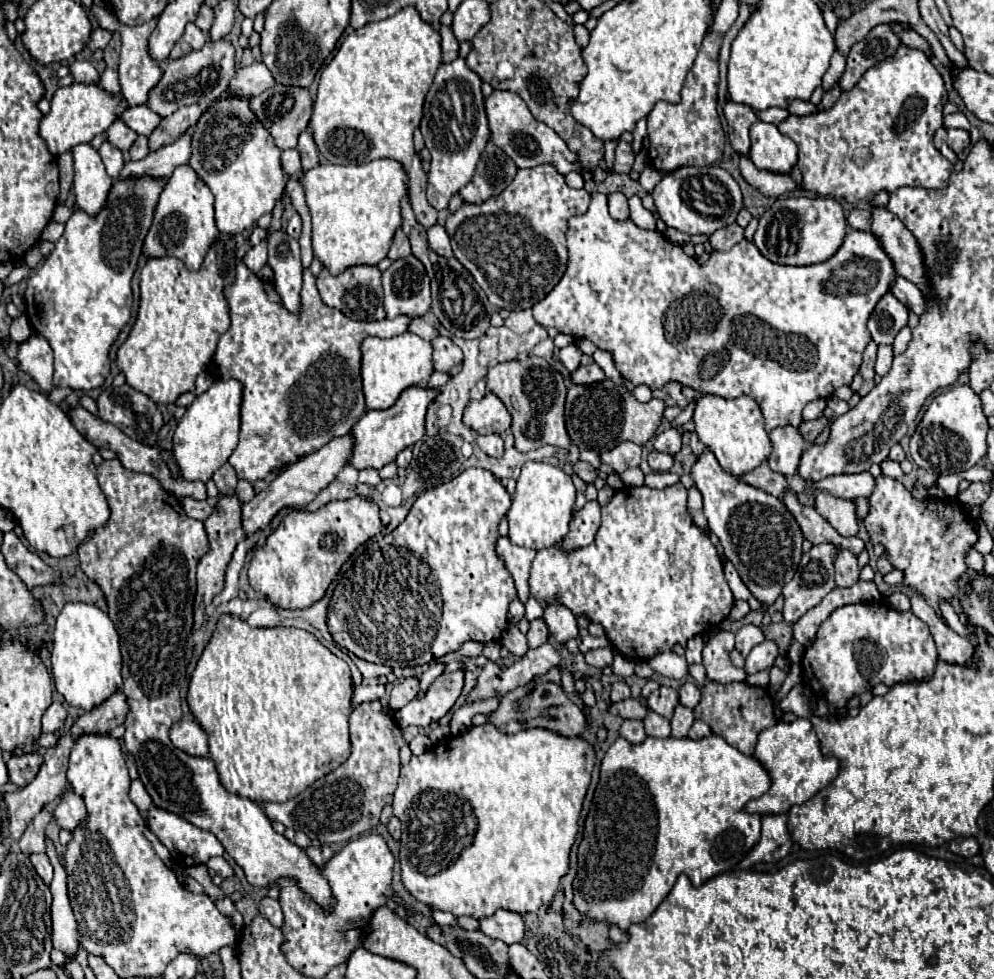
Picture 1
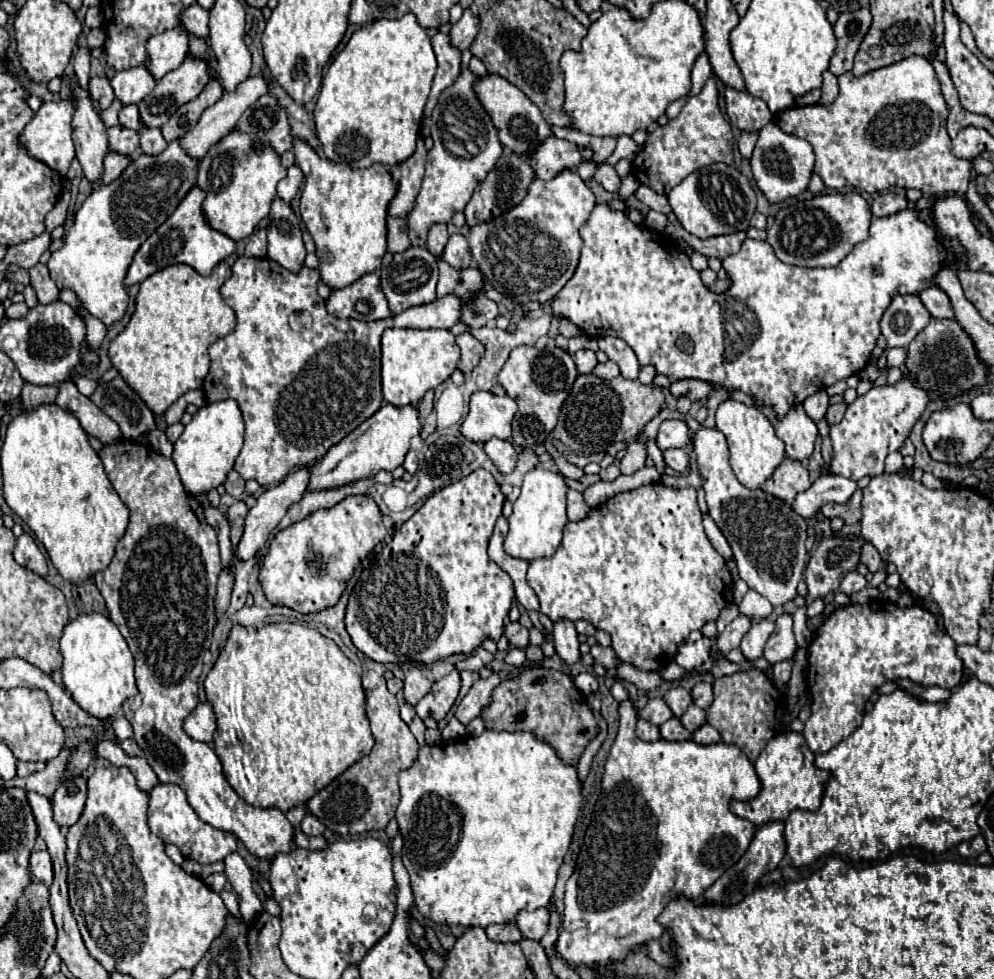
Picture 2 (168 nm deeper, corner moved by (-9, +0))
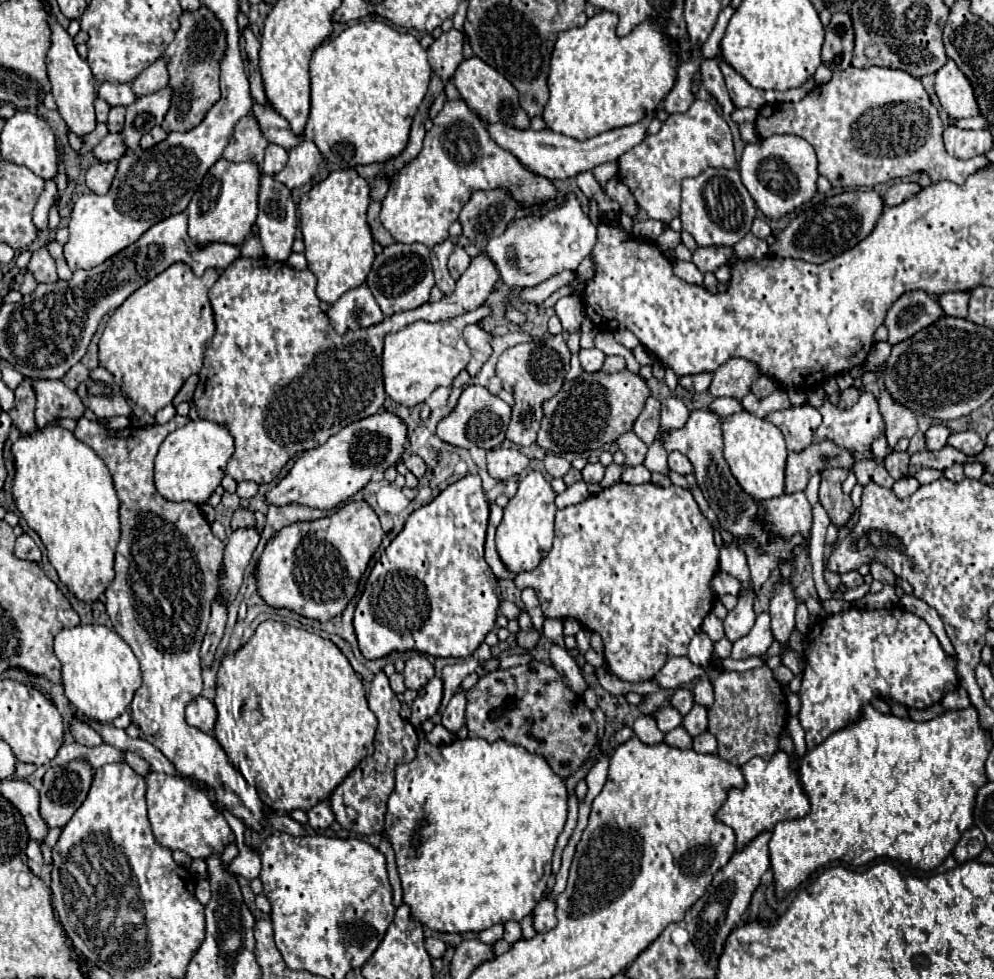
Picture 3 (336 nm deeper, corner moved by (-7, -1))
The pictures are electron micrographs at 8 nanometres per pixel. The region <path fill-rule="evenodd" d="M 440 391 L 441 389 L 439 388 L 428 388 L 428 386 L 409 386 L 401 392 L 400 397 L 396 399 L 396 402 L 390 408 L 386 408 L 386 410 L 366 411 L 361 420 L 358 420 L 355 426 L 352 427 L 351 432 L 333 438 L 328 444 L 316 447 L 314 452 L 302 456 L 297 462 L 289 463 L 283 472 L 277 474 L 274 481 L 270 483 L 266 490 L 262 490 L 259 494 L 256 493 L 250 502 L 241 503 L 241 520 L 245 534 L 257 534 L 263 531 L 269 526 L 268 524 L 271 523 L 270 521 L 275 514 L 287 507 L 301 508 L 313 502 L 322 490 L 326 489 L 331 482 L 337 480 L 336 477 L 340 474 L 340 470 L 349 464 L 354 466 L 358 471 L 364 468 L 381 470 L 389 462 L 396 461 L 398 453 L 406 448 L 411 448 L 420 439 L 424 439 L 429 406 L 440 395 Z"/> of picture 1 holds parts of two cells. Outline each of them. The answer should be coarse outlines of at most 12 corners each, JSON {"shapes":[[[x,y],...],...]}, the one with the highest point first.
{"shapes":[[[409,386],[352,427],[350,465],[381,470],[426,435],[441,389]],[[354,434],[289,463],[266,490],[241,503],[245,534],[301,508],[350,464]]]}

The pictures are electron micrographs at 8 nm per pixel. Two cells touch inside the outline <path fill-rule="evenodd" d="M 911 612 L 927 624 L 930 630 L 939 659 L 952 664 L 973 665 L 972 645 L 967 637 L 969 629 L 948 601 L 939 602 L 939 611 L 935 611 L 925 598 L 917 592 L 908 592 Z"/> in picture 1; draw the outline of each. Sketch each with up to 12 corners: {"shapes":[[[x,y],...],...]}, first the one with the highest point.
{"shapes":[[[917,592],[911,612],[927,624],[939,659],[973,665],[967,637],[948,627]],[[948,601],[939,602],[939,615],[956,634],[968,637],[962,621]]]}

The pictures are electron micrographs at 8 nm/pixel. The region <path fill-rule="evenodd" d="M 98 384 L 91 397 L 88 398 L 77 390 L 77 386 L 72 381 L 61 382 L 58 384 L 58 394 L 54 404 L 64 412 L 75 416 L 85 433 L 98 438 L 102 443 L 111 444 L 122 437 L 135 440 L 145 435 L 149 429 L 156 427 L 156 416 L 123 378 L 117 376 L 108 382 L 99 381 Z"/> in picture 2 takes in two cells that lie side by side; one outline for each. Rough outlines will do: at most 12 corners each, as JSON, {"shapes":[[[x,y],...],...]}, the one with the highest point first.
{"shapes":[[[123,378],[98,384],[90,400],[135,440],[156,416]],[[72,381],[58,384],[54,404],[85,433],[111,444],[119,425]]]}

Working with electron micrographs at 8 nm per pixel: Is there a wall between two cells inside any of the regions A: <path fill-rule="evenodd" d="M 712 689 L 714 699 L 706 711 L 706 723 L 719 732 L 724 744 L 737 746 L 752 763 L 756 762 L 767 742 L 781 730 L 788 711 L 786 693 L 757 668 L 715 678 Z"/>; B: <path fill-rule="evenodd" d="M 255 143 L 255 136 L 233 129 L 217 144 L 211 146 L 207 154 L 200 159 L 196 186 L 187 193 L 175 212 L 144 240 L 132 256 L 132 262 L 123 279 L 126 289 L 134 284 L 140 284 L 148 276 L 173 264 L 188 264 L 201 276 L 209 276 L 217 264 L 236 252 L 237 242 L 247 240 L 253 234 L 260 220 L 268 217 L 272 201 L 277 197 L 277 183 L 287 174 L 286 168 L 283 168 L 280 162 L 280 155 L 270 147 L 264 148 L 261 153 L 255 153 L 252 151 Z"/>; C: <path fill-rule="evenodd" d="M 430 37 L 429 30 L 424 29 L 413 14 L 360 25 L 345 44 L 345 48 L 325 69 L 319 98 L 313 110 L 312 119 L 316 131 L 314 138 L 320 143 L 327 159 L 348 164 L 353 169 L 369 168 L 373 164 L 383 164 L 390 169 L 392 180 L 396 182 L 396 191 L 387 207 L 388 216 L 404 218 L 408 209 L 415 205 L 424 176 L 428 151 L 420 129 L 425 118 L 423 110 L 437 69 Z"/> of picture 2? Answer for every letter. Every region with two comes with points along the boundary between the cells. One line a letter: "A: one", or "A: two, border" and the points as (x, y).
A: one
B: two, border (196, 184), (203, 191), (201, 211), (204, 219), (213, 228), (228, 235), (236, 242)
C: two, border (419, 134), (416, 137), (415, 148), (411, 154), (389, 168)

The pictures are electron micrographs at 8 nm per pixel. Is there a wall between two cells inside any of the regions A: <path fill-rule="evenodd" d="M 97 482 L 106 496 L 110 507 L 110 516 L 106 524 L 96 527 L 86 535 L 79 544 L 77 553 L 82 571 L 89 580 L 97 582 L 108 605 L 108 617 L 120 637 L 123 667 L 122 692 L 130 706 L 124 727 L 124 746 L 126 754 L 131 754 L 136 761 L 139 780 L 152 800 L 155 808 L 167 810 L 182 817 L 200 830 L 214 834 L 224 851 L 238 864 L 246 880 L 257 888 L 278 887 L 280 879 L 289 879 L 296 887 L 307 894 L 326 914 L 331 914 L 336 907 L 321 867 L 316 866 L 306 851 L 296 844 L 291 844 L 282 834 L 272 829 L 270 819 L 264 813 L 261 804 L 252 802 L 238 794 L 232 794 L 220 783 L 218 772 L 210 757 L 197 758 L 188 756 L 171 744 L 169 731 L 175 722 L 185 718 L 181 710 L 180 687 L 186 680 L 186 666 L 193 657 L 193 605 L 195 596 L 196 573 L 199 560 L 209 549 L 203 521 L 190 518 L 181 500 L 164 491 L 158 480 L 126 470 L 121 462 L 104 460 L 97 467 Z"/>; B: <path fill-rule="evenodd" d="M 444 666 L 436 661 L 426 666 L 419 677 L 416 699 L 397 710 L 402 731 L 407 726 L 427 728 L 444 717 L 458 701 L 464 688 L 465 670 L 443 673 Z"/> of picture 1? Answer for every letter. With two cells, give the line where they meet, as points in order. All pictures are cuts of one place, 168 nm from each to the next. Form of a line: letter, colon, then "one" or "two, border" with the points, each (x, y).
A: one
B: two, border (442, 672), (427, 690), (417, 697)

